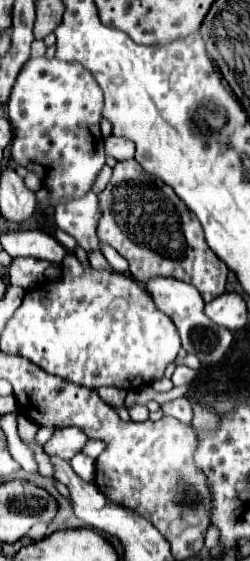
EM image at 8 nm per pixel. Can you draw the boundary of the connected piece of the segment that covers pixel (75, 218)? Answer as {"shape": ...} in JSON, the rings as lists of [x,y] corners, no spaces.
{"shape":[[[89,191],[85,197],[69,201],[69,205],[59,205],[55,209],[57,227],[73,235],[87,253],[101,251],[95,233],[97,219],[99,219],[99,207],[97,207],[97,195],[93,191]]]}

